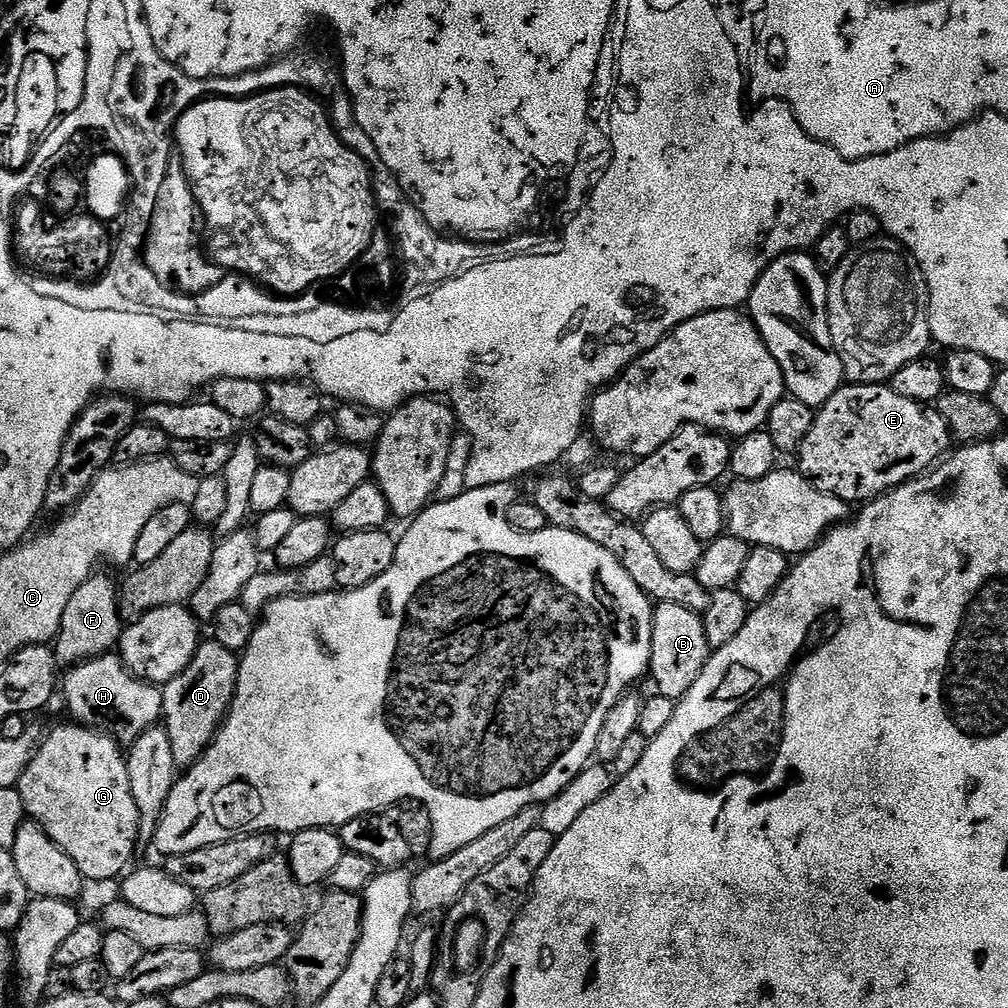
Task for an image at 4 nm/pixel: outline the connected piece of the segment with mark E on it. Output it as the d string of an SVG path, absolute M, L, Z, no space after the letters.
M848 382L817 411L813 428L798 449L798 468L823 492L830 492L849 502L867 502L884 495L885 492L891 492L907 480L923 476L926 470L931 469L953 447L953 444L952 429L948 427L944 415L935 407L906 398L895 392L887 383Z

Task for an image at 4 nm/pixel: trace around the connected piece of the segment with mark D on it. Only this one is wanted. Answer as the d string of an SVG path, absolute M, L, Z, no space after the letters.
M208 638L201 643L200 649L196 651L190 662L190 666L186 666L186 670L182 670L182 674L175 676L169 684L163 685L163 719L166 721L167 730L171 734L177 765L191 766L195 764L212 744L212 741L215 740L217 734L220 733L225 720L228 719L228 713L233 711L238 695L240 661L241 657L224 646L222 642L218 642L214 638Z

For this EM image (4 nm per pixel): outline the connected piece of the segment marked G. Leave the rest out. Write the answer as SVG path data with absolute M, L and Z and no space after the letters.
M83 722L71 723L58 725L39 745L20 779L20 795L24 798L27 815L43 825L56 844L74 858L85 878L89 881L120 878L129 871L128 863L136 856L136 843L142 833L141 814L130 782L128 757L125 749L120 749L123 748L121 741L107 731Z

